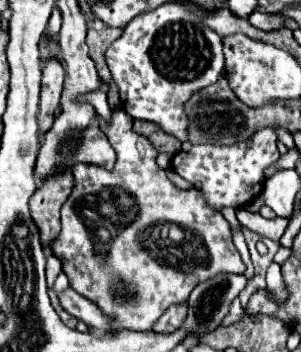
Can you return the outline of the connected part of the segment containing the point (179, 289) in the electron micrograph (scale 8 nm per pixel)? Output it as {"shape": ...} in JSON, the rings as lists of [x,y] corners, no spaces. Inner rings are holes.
{"shape":[[[124,109],[112,113],[112,125],[100,119],[100,127],[118,157],[114,171],[76,165],[74,189],[64,203],[62,231],[52,255],[60,259],[70,287],[112,317],[112,333],[120,329],[150,331],[160,315],[170,305],[184,303],[200,281],[218,273],[240,275],[246,265],[232,243],[230,223],[224,215],[212,209],[198,189],[178,189],[166,177],[166,171],[156,165],[156,149],[146,137],[134,133],[132,117]],[[124,195],[134,199],[136,217],[122,217],[126,215],[122,211],[132,209],[118,199]],[[108,205],[116,213],[110,213]],[[174,225],[182,231],[182,241],[170,239]]]}

